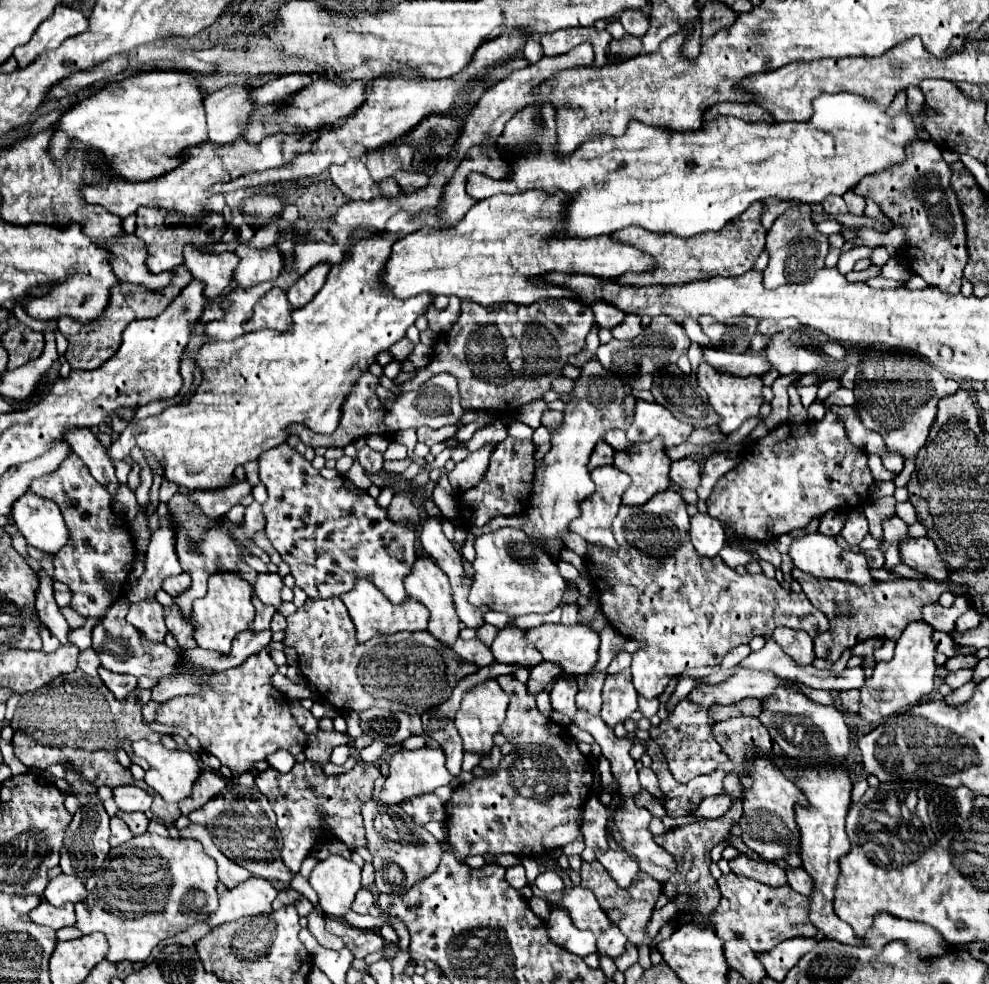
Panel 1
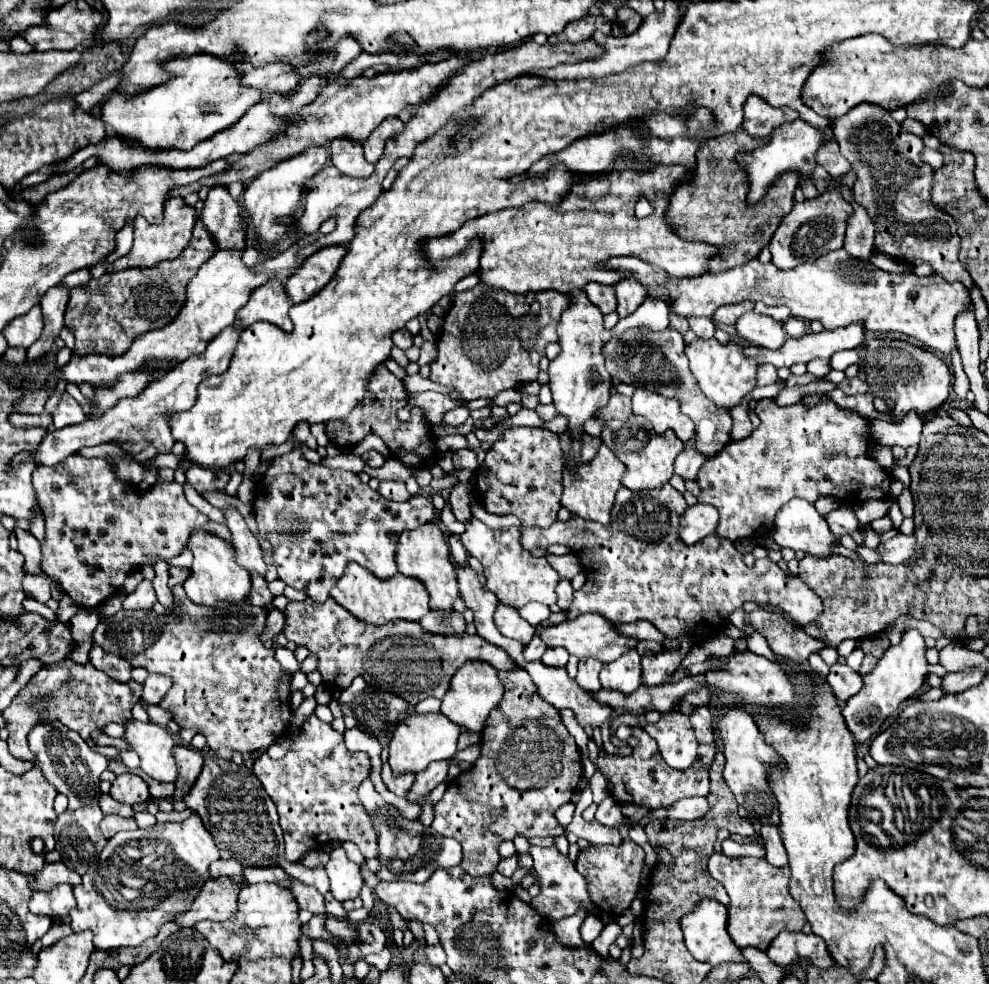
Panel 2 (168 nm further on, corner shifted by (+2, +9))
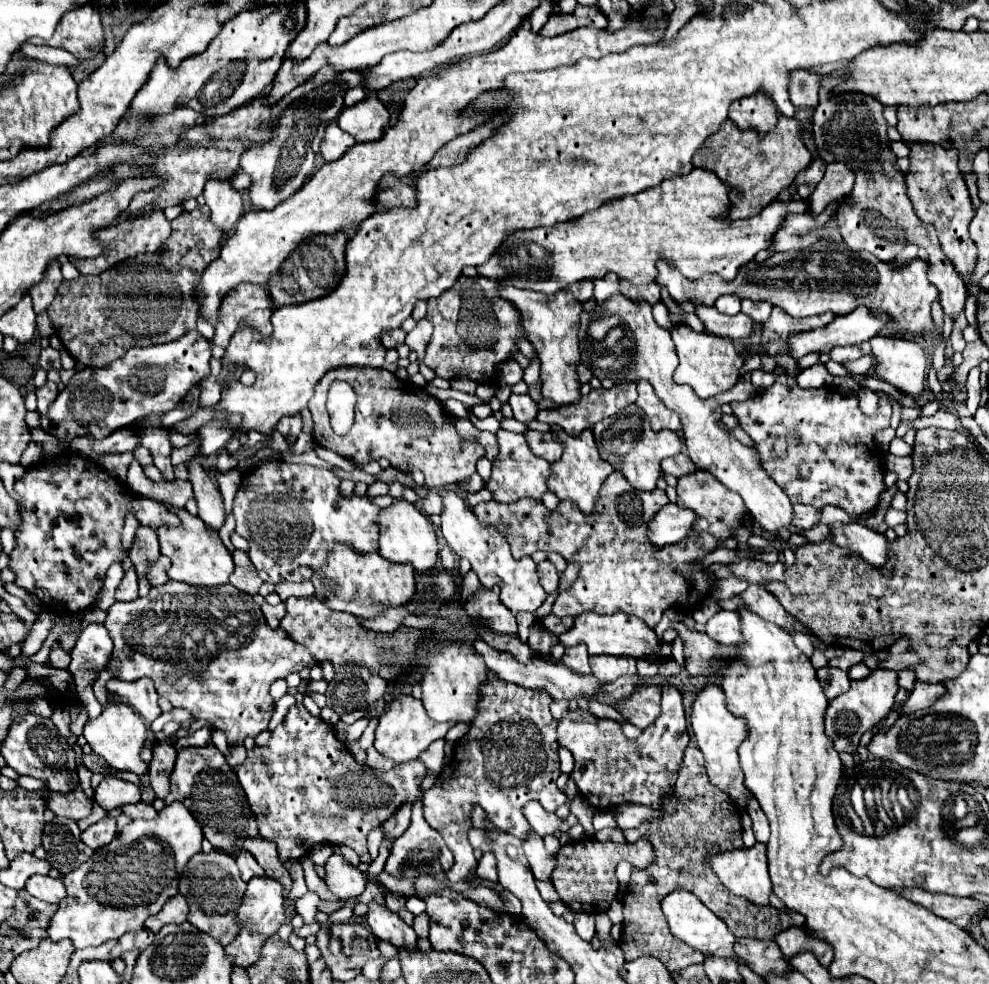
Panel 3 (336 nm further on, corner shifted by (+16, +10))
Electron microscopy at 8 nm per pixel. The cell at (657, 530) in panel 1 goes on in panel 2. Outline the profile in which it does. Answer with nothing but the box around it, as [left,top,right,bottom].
[522,484,822,684]

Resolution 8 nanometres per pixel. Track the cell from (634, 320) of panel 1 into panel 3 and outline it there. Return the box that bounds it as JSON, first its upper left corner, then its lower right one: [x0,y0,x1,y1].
[594,273,620,305]

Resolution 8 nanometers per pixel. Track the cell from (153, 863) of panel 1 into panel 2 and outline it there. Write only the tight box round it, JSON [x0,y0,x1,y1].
[70,816,220,950]

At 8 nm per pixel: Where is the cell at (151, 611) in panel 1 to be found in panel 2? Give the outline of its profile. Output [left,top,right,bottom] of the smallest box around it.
[124,580,156,610]

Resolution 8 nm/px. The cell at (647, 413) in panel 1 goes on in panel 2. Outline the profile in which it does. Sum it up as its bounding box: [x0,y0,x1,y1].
[632,386,694,442]

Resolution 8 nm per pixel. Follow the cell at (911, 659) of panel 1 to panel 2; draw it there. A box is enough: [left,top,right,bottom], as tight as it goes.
[842,630,928,740]

